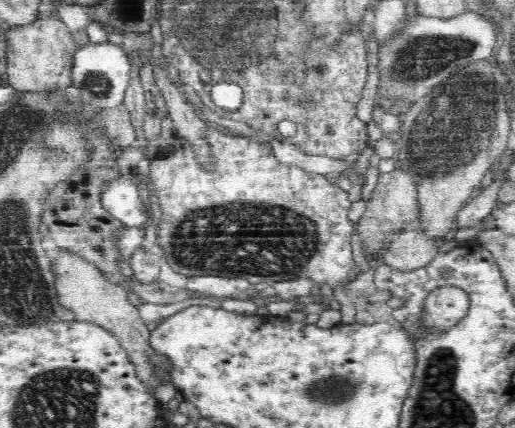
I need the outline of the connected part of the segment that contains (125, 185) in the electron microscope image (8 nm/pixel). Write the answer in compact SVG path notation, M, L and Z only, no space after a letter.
M130 175L107 183L101 197L107 212L122 221L122 225L137 227L149 221L151 214L139 197L139 191Z

